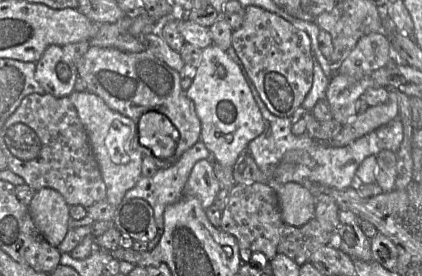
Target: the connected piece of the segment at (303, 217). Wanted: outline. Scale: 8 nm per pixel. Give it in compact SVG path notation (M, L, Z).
M287 182L277 188L282 221L302 226L315 217L317 197L308 188L296 182Z

